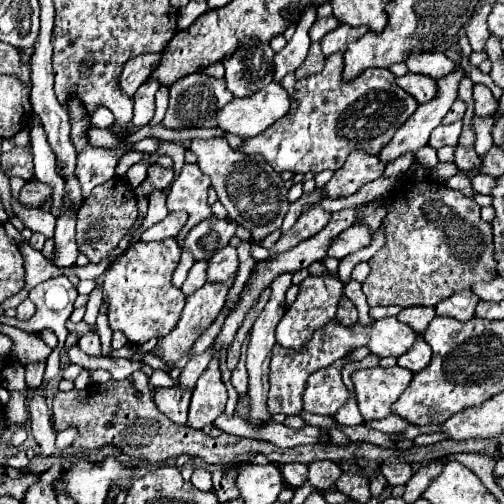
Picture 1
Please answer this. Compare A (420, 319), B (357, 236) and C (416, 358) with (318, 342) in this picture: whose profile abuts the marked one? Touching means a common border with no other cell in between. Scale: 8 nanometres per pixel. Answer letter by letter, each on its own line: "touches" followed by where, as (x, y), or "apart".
A: touches (407, 325)
B: apart
C: touches (409, 348)

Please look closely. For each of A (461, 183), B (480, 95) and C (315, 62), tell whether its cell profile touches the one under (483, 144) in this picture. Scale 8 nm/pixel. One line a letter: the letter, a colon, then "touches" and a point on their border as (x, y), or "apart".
A: apart
B: touches (483, 118)
C: apart

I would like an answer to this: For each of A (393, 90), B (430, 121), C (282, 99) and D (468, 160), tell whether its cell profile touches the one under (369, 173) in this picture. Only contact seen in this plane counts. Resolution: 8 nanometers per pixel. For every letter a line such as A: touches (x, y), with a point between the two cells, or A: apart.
A: touches (350, 154)
B: touches (379, 160)
C: apart
D: apart

